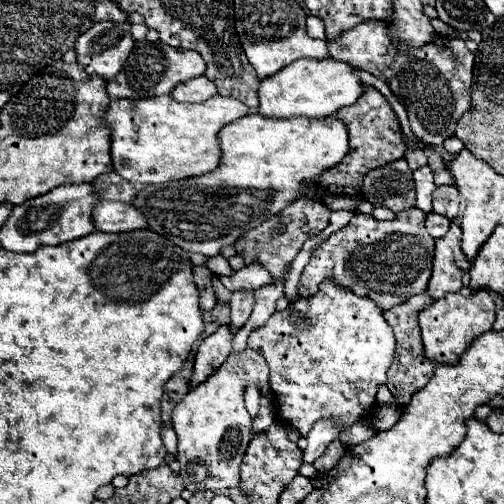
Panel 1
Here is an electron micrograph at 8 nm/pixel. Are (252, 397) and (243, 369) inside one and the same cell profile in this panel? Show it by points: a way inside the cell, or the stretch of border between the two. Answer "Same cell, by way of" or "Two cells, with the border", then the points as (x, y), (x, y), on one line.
Two cells, with the border (253, 419), (251, 419), (250, 413), (246, 410), (244, 396), (247, 385), (254, 385), (260, 389)

